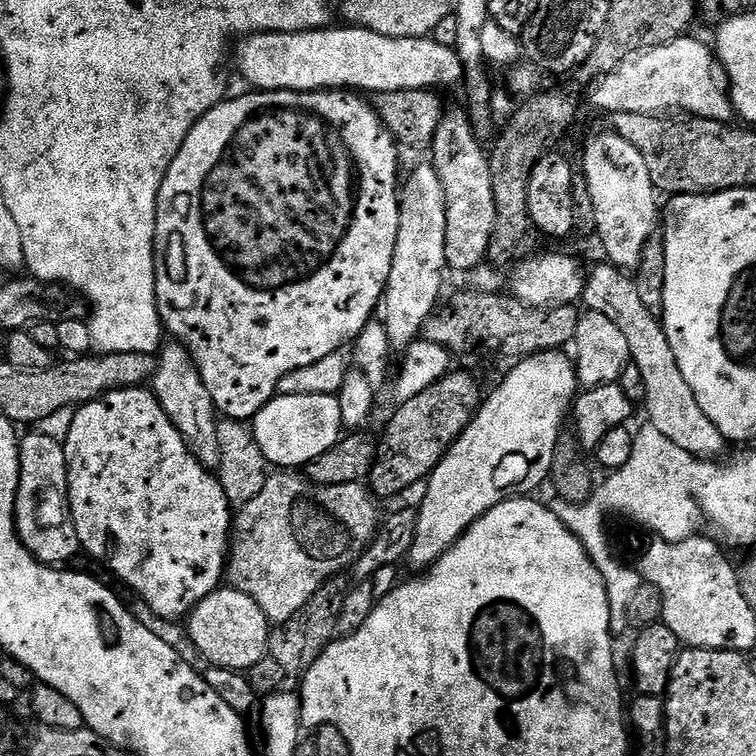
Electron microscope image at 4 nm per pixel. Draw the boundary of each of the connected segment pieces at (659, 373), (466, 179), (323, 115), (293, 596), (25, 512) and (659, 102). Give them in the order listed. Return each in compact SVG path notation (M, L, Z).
M601 262L584 281L582 304L589 312L606 314L610 322L626 338L626 346L631 363L636 364L644 388L643 407L648 407L647 423L658 430L674 446L682 446L690 454L701 458L719 457L719 452L726 447L726 441L704 414L682 378L674 354L668 345L661 321L656 320L653 309L647 308L636 290L637 281L619 268L613 268L607 262Z
M450 111L440 119L430 145L430 163L438 174L444 195L444 262L456 272L468 272L485 263L488 242L494 230L495 204L486 166L485 149L480 149L472 134L471 124L460 112Z
M259 90L245 91L245 96L236 96L225 98L216 104L211 110L192 127L190 134L182 142L178 154L170 162L170 166L164 175L162 186L158 190L156 199L156 229L153 232L152 250L154 256L154 273L156 288L156 310L160 315L160 322L165 333L168 332L173 341L177 344L183 344L185 351L192 357L197 371L200 372L200 378L206 390L210 394L212 403L216 406L216 411L221 417L229 420L238 420L248 422L253 419L255 413L261 412L264 405L277 395L276 387L278 382L286 374L298 370L302 366L310 366L326 354L334 354L343 349L343 344L355 341L356 337L368 327L377 311L380 303L380 297L384 295L384 283L388 280L389 264L393 258L393 244L396 241L398 218L400 217L400 197L398 195L398 180L396 184L396 151L398 145L392 139L392 135L384 129L384 123L380 120L380 115L376 113L375 107L368 104L363 95L357 94L352 90L321 90L319 92L262 92Z
M280 470L269 475L262 494L246 502L235 513L226 557L226 580L231 587L254 598L273 625L279 626L294 618L319 588L337 575L340 559L356 547L363 549L377 532L382 515L376 509L377 497L363 483L326 486L309 480L307 475Z
M38 430L19 441L20 445L20 481L16 495L16 533L20 535L20 543L27 548L31 556L35 556L42 564L49 566L64 566L67 560L72 560L76 552L81 551L80 539L72 525L68 507L68 498L62 485L67 479L67 464L64 461L63 443L54 438L46 438Z
M692 34L636 53L614 71L591 81L589 88L592 88L588 96L593 106L601 108L605 114L687 114L725 122L734 116L732 101L718 75L718 61L713 49L695 40Z

